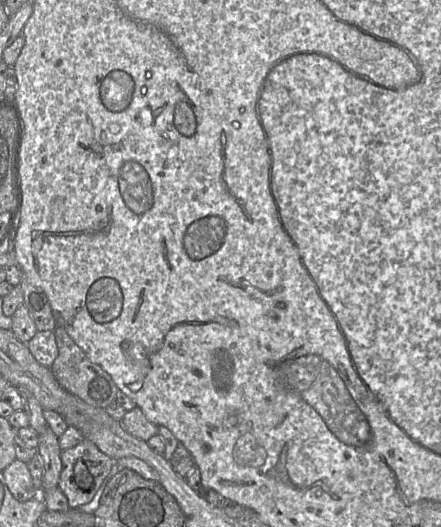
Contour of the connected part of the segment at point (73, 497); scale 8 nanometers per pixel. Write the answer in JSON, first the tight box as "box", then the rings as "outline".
{"box":[58,439,115,509],"outline":[[[87,439],[62,450],[60,458],[58,489],[65,495],[70,509],[92,500],[115,462]]]}

